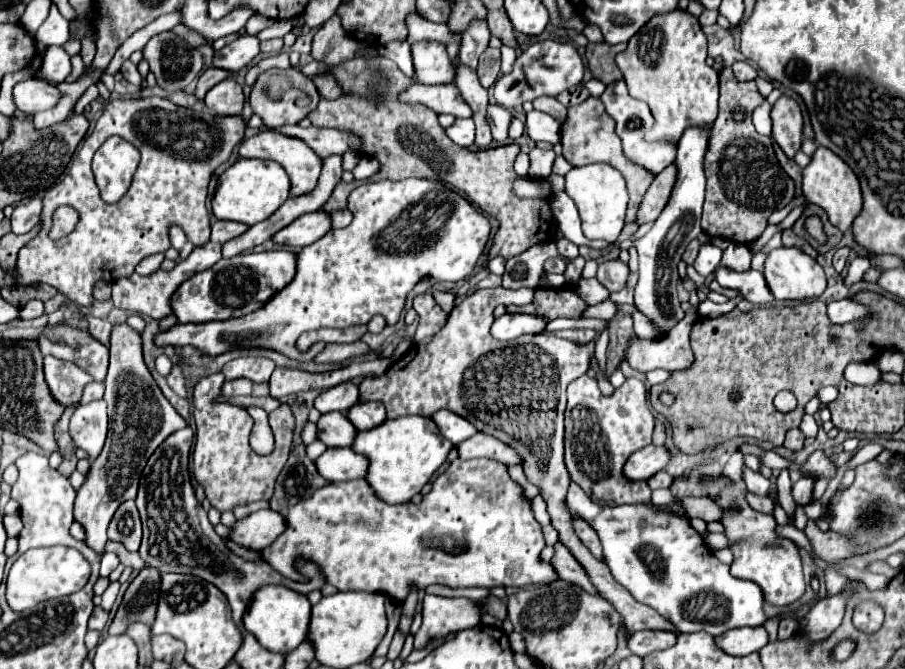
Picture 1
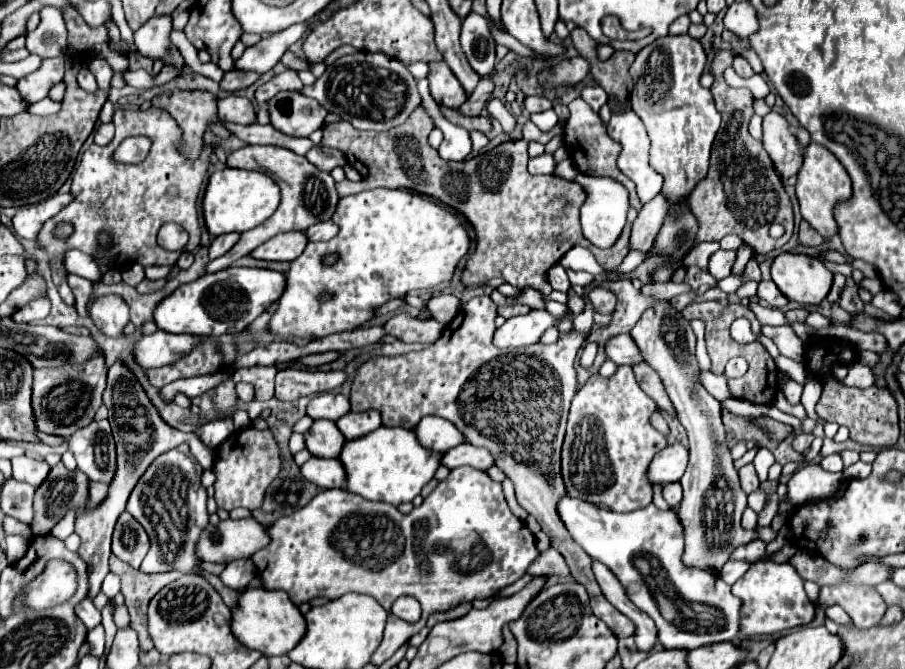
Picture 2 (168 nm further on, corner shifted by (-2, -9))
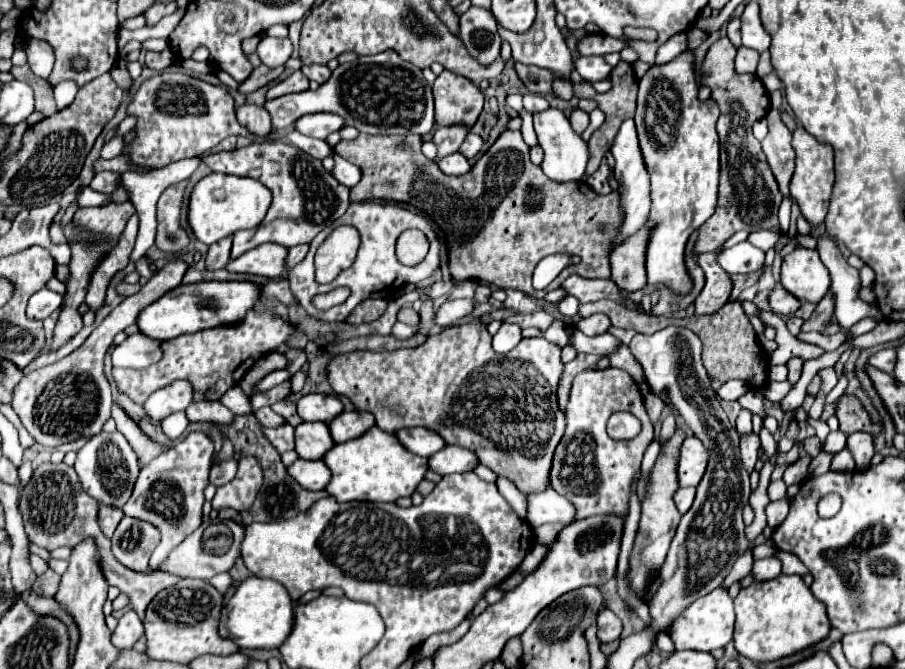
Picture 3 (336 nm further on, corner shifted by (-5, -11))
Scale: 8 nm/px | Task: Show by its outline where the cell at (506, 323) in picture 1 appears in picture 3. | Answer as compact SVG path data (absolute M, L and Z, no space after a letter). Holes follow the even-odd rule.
M504 322L504 324L500 326L500 330L494 334L492 346L494 346L494 350L496 350L498 354L506 354L506 352L510 352L514 346L518 346L520 340L522 340L522 336L520 336L520 326Z

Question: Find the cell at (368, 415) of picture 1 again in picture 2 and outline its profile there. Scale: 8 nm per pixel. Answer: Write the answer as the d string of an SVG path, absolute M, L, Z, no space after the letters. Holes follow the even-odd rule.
M367 410L367 412L349 412L343 418L337 420L337 428L341 430L341 434L347 440L355 440L361 438L373 430L377 430L381 426L381 416L375 410Z

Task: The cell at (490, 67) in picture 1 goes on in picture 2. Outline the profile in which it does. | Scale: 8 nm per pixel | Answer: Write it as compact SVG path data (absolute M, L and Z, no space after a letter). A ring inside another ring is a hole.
M483 76L481 80L479 80L479 86L475 88L475 92L471 94L471 98L469 100L465 100L463 104L461 104L461 112L463 114L467 114L467 116L477 116L477 114L481 114L481 110L485 108L485 104L491 100L491 96L493 96L493 78L491 76Z

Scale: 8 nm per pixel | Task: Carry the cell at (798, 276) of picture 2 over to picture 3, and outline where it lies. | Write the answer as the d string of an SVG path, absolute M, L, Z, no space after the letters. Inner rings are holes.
M796 248L784 256L780 284L800 302L818 304L830 290L830 274L816 250Z

